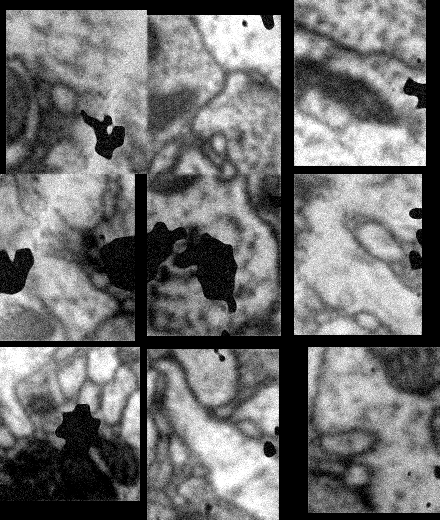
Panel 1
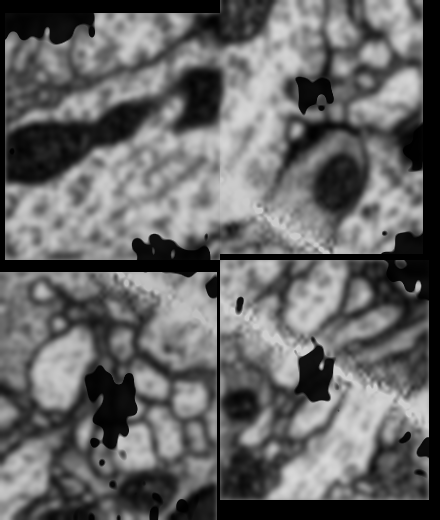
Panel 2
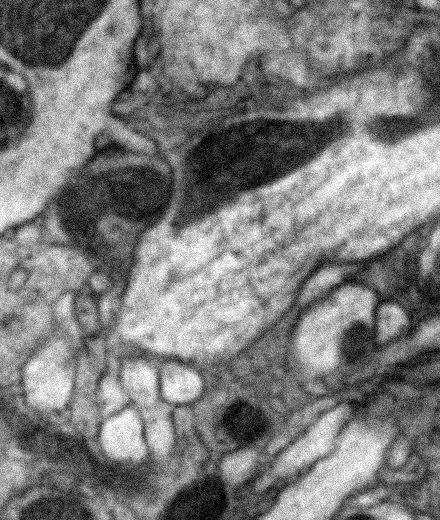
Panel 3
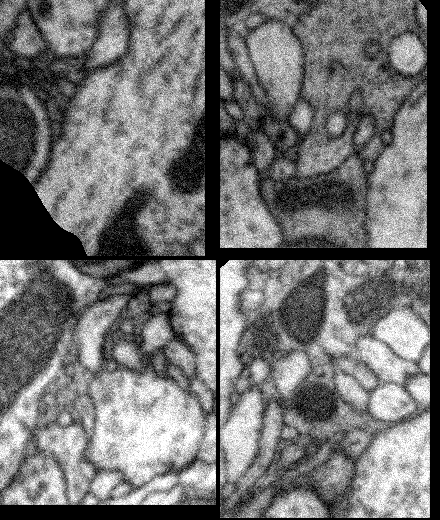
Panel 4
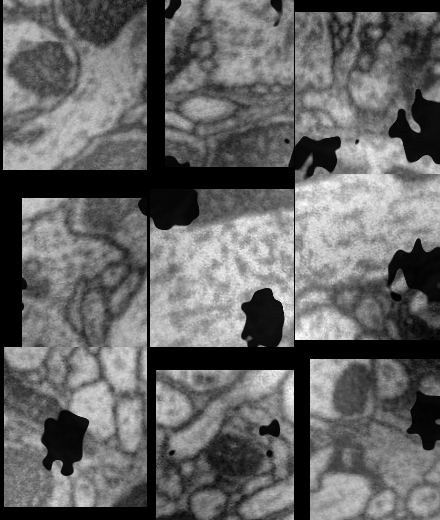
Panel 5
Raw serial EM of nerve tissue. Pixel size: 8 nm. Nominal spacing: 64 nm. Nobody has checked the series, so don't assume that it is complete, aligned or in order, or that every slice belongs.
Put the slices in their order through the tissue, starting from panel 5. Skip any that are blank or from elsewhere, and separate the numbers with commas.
5, 3, 4, 2, 1

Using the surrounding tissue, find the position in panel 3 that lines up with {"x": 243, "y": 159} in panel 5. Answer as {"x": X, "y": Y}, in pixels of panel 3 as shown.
{"x": 204, "y": 174}

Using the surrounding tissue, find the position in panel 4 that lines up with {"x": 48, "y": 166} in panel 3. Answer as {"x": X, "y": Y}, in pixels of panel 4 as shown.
{"x": 395, "y": 220}

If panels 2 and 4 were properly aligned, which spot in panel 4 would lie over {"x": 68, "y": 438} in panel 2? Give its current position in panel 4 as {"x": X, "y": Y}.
{"x": 237, "y": 21}

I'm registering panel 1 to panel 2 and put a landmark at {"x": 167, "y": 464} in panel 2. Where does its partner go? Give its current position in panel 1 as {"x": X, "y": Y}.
{"x": 111, "y": 434}

